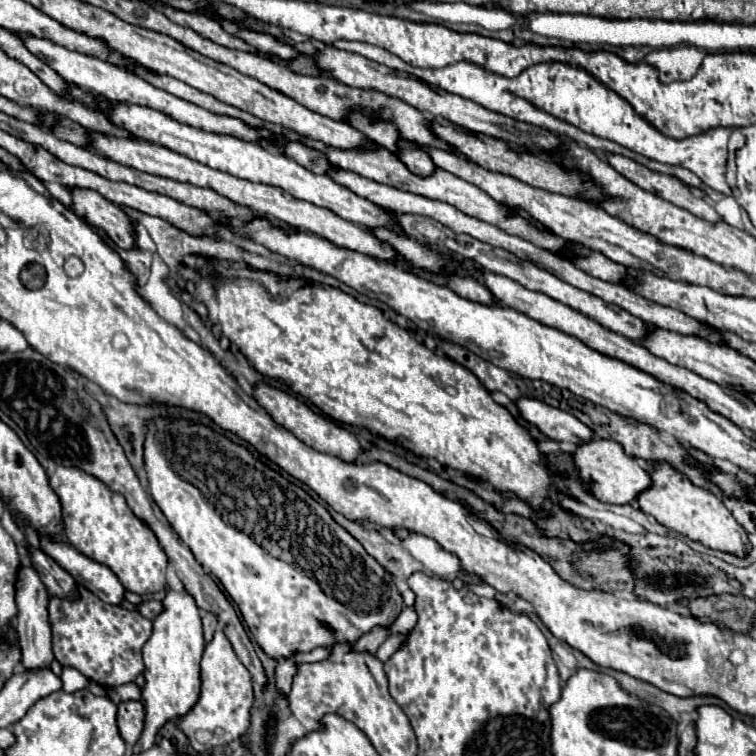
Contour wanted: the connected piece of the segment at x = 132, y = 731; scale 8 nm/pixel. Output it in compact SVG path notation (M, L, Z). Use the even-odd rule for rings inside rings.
M125 701L117 711L117 727L127 745L137 743L145 721L145 709L141 701Z

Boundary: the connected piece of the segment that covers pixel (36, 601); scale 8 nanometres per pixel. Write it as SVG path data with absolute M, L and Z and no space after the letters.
M21 563L17 571L17 583L15 583L17 595L17 635L19 635L19 645L23 651L23 667L25 669L41 669L49 667L53 661L53 651L51 651L51 625L49 625L49 593L39 579L37 571L29 563Z

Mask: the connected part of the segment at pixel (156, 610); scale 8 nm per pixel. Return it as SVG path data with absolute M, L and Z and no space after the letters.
M149 599L149 601L143 601L143 603L139 603L137 605L137 611L143 615L143 617L149 617L151 621L163 611L163 605L161 605L161 601L157 601L157 599Z

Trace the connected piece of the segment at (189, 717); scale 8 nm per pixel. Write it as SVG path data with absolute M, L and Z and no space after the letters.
M221 629L215 631L211 643L205 645L203 659L201 659L201 693L197 705L185 715L177 717L177 727L183 729L191 747L199 753L205 753L213 747L231 743L239 739L249 727L249 715L253 707L253 685L249 671L233 653L233 647Z

